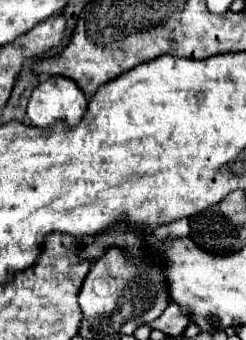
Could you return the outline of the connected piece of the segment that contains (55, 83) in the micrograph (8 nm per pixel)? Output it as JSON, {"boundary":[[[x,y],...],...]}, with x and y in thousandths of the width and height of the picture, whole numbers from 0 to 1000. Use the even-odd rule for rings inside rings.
{"boundary":[[[220,221],[163,238],[114,297],[114,350],[146,374],[195,374],[220,356],[268,356],[309,374],[350,332],[358,291],[301,238]]]}

